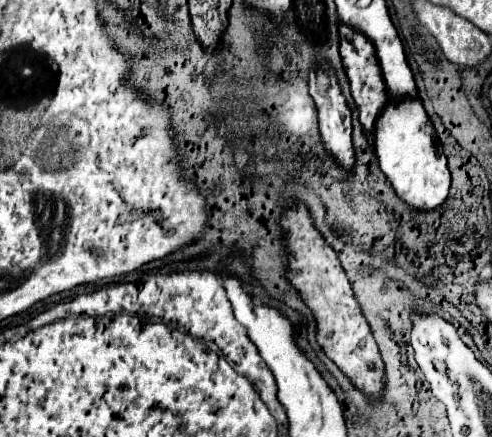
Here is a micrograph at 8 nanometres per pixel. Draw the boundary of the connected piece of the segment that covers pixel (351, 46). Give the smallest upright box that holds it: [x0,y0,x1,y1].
[339,23,387,143]

